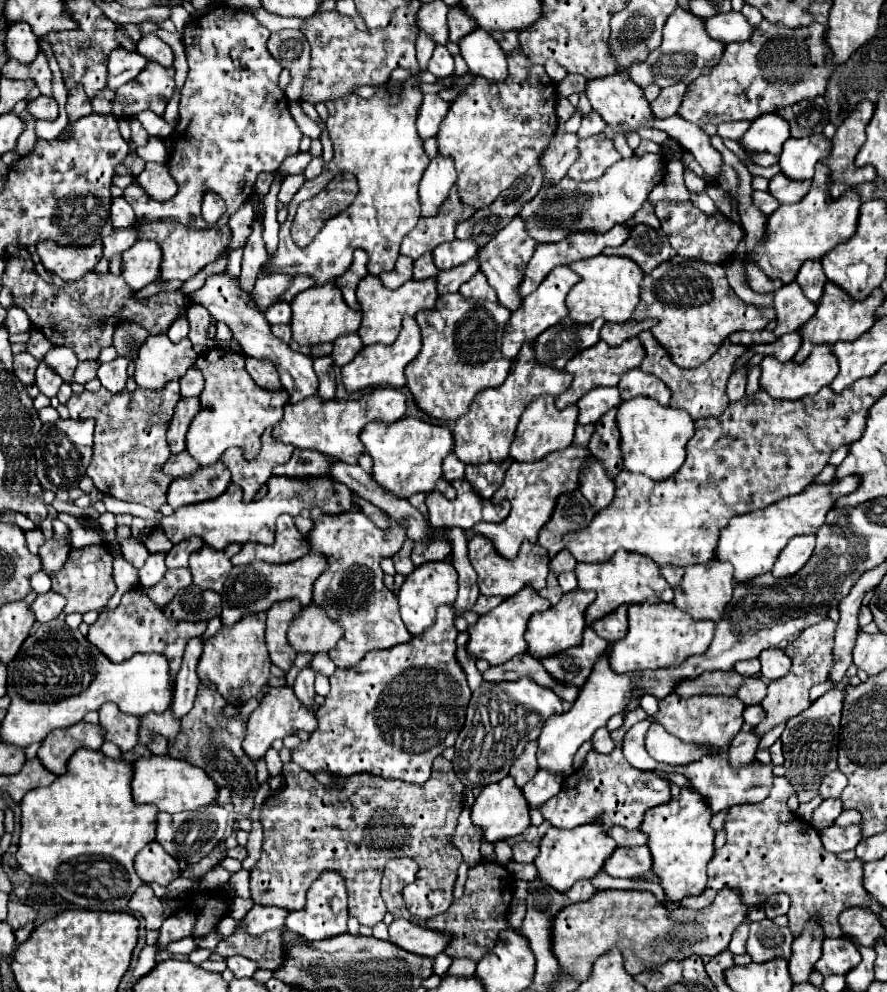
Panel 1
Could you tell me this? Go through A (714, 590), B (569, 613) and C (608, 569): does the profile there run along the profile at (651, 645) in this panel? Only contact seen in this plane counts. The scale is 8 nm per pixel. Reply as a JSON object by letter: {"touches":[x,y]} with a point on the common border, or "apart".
{"A":{"touches":[690,614]},"B":"apart","C":{"touches":[651,603]}}

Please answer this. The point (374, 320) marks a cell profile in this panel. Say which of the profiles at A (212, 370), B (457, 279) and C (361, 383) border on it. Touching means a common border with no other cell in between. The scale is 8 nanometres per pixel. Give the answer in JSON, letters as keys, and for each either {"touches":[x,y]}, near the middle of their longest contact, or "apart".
{"A":"apart","B":{"touches":[436,286]},"C":{"touches":[396,335]}}

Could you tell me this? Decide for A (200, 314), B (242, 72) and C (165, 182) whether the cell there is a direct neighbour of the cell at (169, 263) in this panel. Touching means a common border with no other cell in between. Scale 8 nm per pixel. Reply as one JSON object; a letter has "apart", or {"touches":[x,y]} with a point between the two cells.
{"A":"apart","B":{"touches":[180,223]},"C":"apart"}

